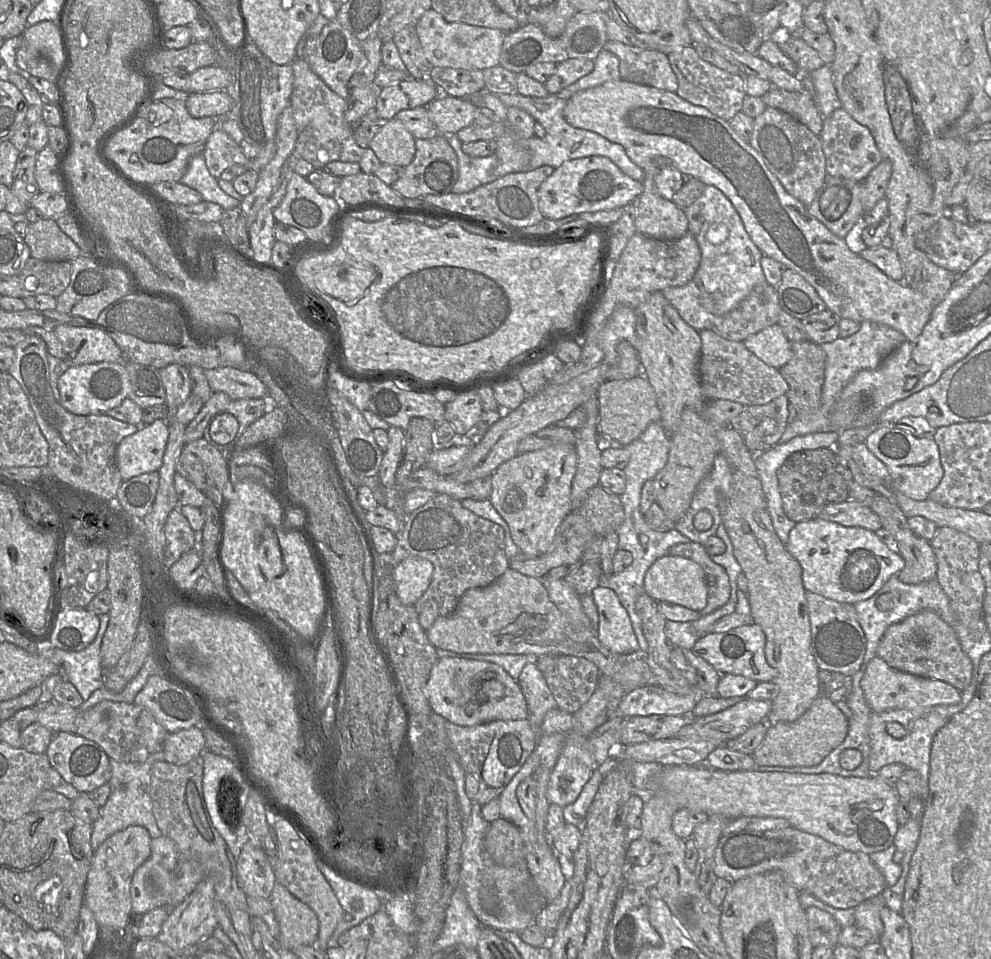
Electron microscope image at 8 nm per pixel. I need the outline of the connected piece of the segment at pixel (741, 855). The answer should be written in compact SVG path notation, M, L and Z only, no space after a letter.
M791 826L779 830L742 830L720 837L714 855L714 873L717 877L735 882L751 875L773 871L783 872L787 881L799 892L808 891L822 902L838 909L855 908L863 901L880 895L887 887L884 875L868 854L845 850L820 836Z

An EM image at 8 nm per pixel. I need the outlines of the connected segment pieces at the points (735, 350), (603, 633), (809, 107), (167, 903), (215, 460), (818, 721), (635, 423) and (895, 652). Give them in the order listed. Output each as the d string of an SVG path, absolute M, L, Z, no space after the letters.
M702 330L699 380L704 398L709 401L729 400L744 406L764 405L786 395L789 386L780 371L749 351L743 342L727 340L713 330Z
M598 586L591 595L599 614L597 637L601 644L617 654L641 654L629 614L616 593Z
M773 86L762 96L762 100L767 107L776 108L791 115L814 134L820 134L824 117L812 95L807 92L790 92Z
M149 858L131 880L132 913L143 915L154 908L171 907L172 893L172 873Z
M203 437L186 443L176 463L176 472L210 498L221 513L226 504L223 489L229 480L228 456Z
M828 695L818 696L809 709L794 722L775 722L754 751L756 766L812 767L822 760L847 736L848 719Z
M644 377L606 380L597 391L599 404L599 434L627 446L636 440L653 422L660 422L661 412L653 387Z
M931 610L918 612L890 625L880 640L877 656L898 671L944 681L960 692L970 685L973 675L972 662L963 651L956 632Z

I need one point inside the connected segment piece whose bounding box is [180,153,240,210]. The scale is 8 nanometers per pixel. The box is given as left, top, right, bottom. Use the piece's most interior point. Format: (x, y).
(196, 176)

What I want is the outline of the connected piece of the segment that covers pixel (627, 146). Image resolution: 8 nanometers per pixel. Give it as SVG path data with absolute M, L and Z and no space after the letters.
M622 79L608 81L574 94L566 103L566 122L574 128L591 131L610 142L620 144L633 163L644 172L643 192L636 200L637 233L661 240L676 240L688 231L688 219L684 209L673 201L659 195L655 187L655 176L664 164L671 164L684 176L696 178L705 185L721 190L732 202L753 243L766 255L800 274L817 291L827 309L840 318L858 323L866 320L884 324L900 331L907 341L916 340L929 321L934 306L921 292L903 282L889 278L875 265L850 250L844 238L832 233L823 223L810 215L807 207L791 196L767 168L758 152L739 136L726 121L708 109L691 104L676 94L656 87L636 84Z

